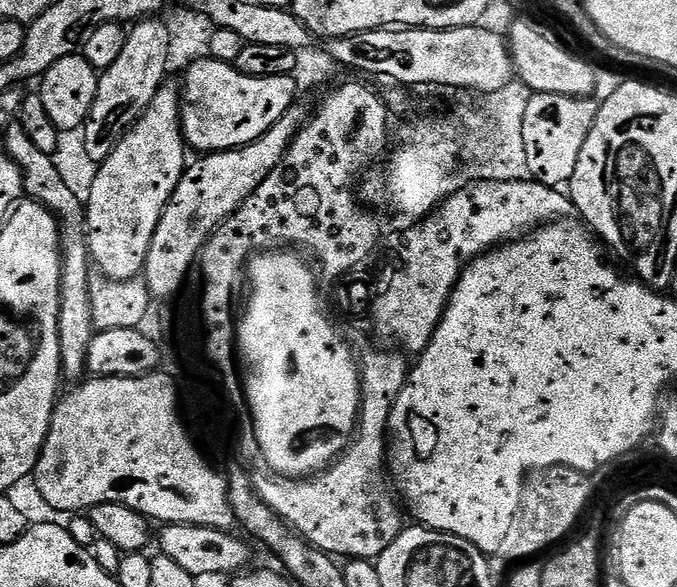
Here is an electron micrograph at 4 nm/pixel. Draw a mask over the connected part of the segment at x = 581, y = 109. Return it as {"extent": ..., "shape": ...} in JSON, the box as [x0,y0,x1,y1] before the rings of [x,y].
{"extent":[521,92,600,188],"shape":[[[537,92],[530,98],[521,130],[522,144],[526,150],[526,163],[531,179],[551,188],[560,188],[571,181],[574,166],[578,166],[578,154],[582,154],[582,146],[586,146],[586,138],[590,138],[590,130],[594,126],[596,115],[600,109],[600,104],[594,101],[595,99],[586,96],[546,94],[545,92]]]}

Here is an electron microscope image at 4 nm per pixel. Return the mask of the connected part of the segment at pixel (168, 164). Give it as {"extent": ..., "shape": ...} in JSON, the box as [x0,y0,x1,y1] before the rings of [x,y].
{"extent":[86,82,186,280],"shape":[[[165,82],[154,94],[154,102],[142,114],[142,118],[118,142],[104,163],[96,169],[94,186],[90,186],[90,194],[86,201],[86,227],[88,229],[88,250],[99,273],[112,280],[134,280],[143,273],[144,263],[150,250],[150,242],[154,242],[154,234],[158,230],[158,222],[178,186],[184,177],[186,159],[186,141],[184,129],[180,127],[180,102],[182,92],[172,82]]]}

